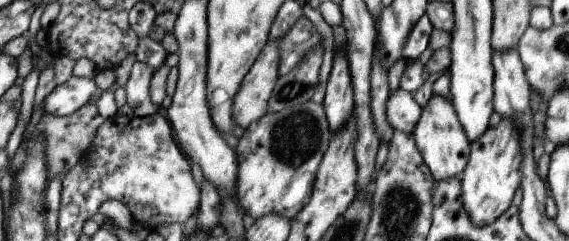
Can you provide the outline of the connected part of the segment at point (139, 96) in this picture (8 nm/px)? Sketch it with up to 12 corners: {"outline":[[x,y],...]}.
{"outline":[[135,61],[124,84],[135,117],[156,113],[149,99],[154,70]]}

